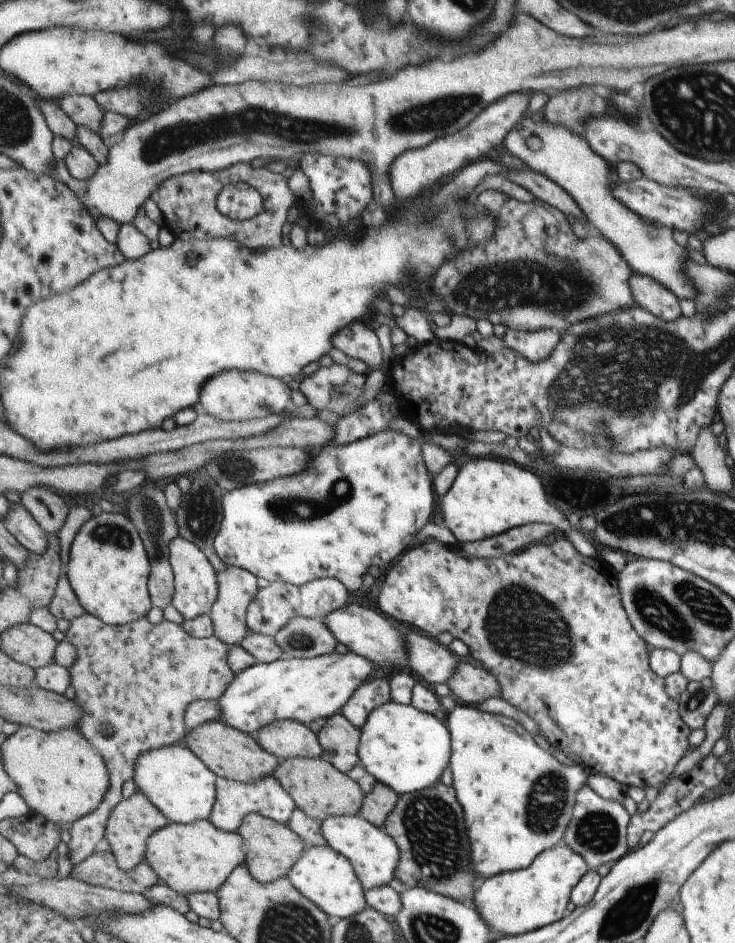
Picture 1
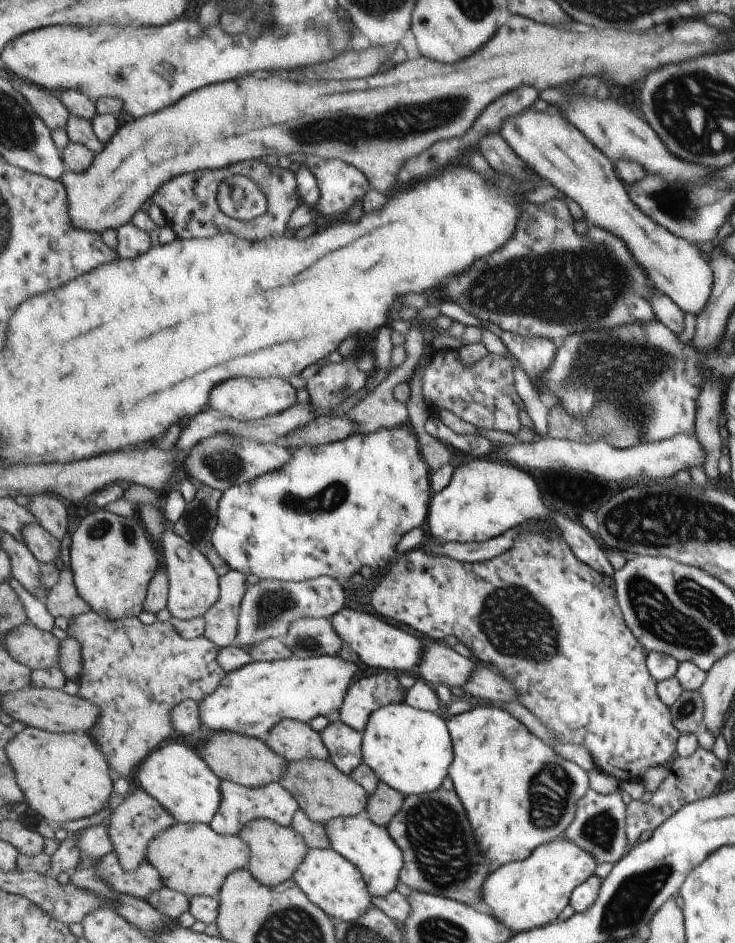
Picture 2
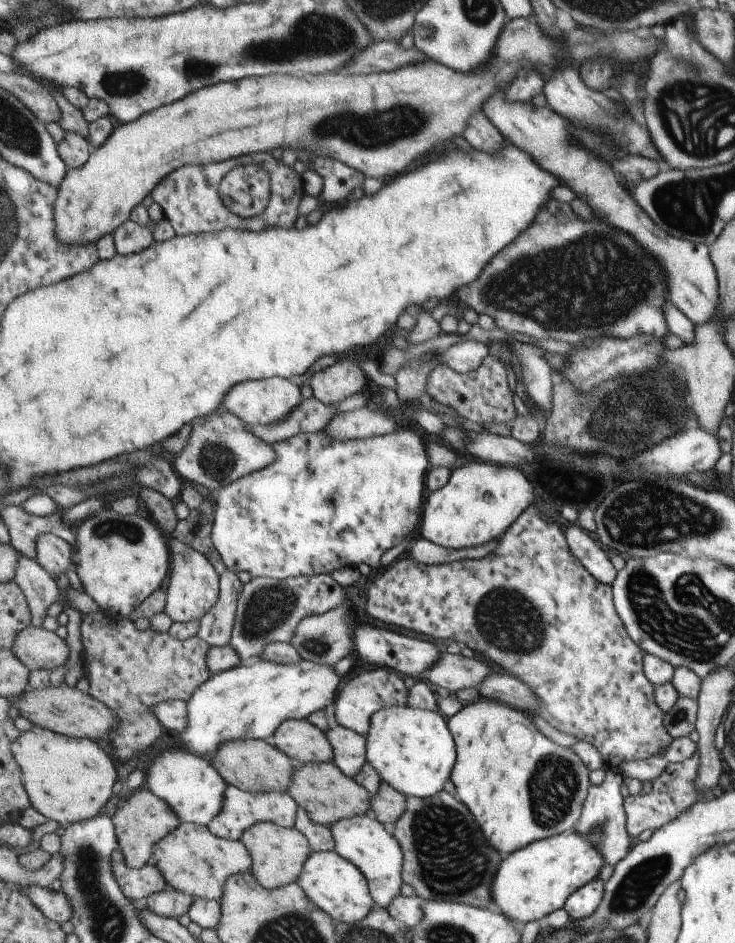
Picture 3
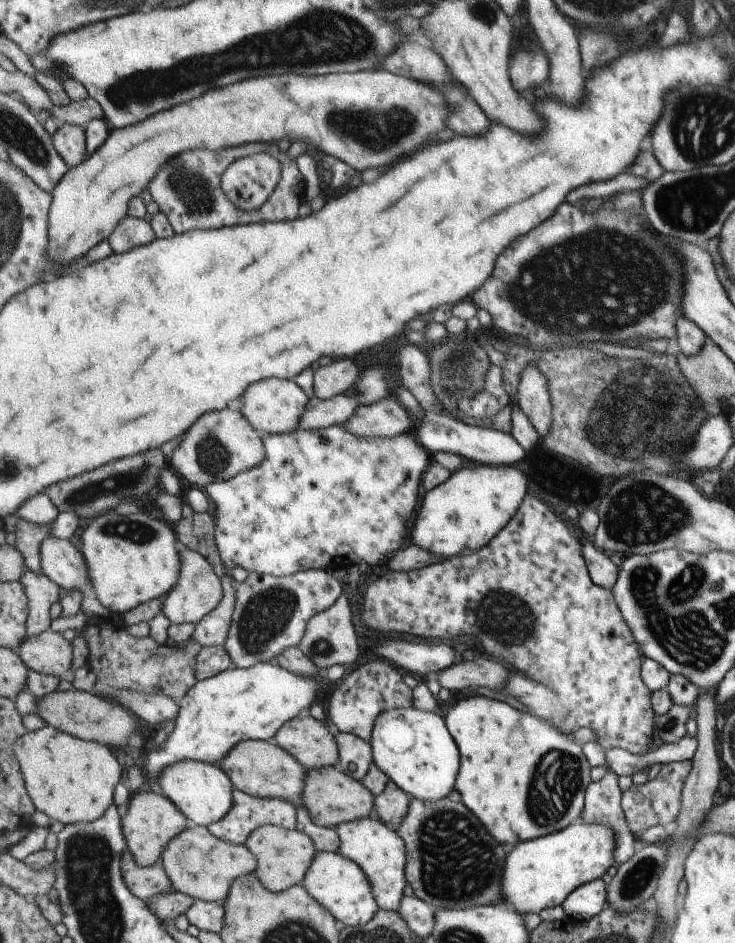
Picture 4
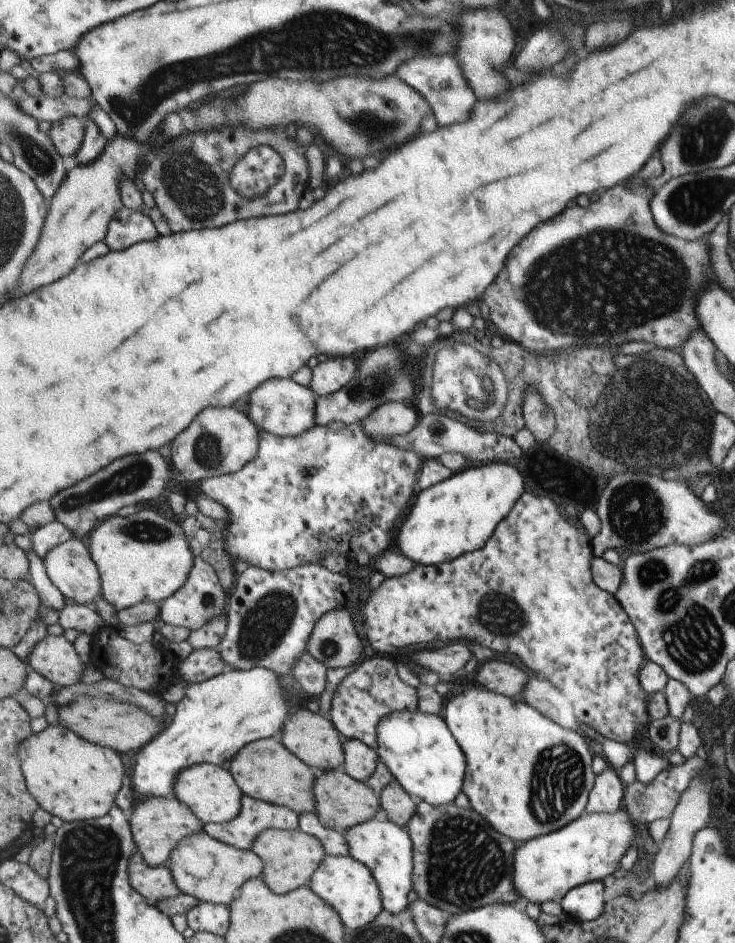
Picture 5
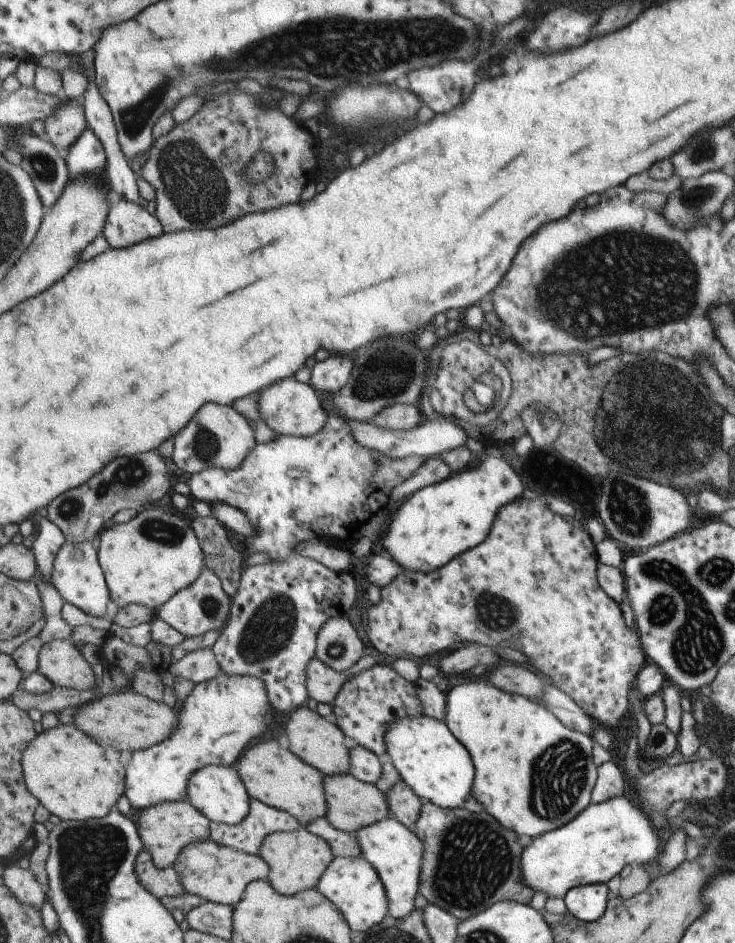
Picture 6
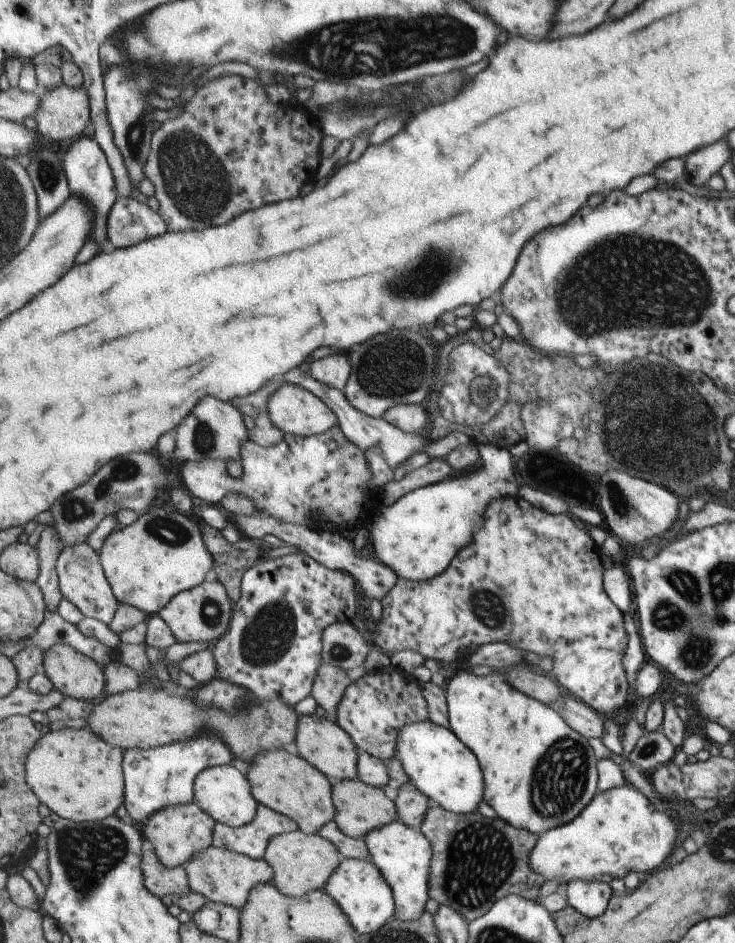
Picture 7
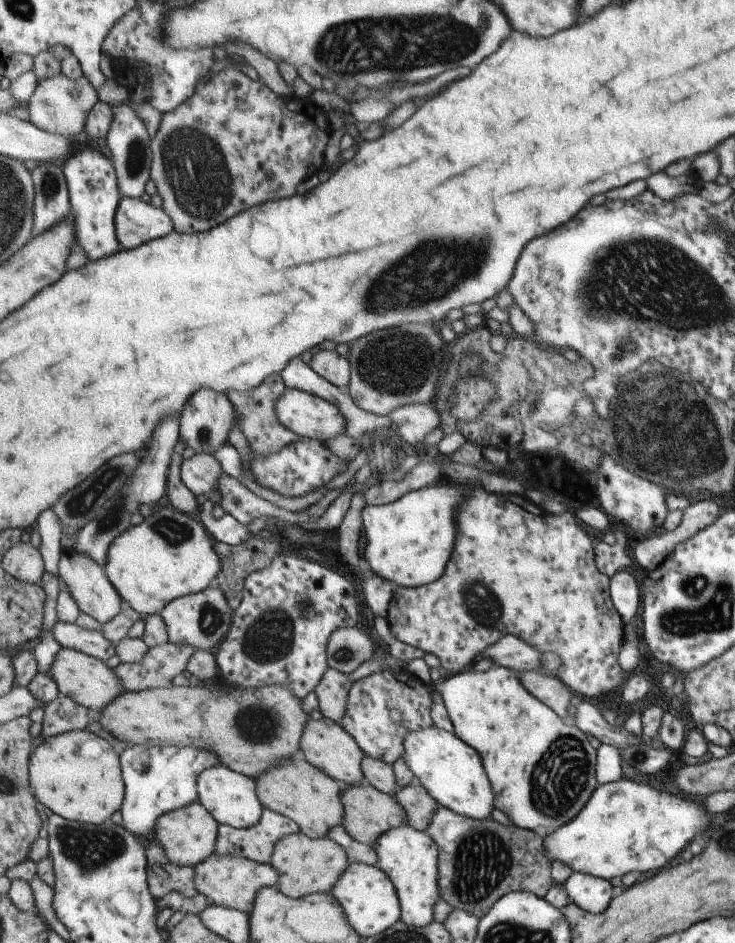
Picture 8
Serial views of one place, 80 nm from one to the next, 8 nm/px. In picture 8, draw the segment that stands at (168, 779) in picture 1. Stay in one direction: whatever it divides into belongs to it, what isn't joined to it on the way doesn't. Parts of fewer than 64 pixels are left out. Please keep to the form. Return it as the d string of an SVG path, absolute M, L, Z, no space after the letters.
M219 764L208 768L198 779L198 800L205 805L217 822L238 829L246 829L255 826L264 814L264 804L258 797L257 780L241 774L229 765Z

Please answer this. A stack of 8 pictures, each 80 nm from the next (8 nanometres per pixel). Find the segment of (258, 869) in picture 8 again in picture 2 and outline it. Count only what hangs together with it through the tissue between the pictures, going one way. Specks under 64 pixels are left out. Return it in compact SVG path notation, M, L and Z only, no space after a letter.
M175 823L152 840L148 848L147 860L160 872L165 886L182 892L190 898L199 895L215 897L219 900L220 892L228 876L236 870L247 869L252 856L248 844L240 835L222 835L211 824Z

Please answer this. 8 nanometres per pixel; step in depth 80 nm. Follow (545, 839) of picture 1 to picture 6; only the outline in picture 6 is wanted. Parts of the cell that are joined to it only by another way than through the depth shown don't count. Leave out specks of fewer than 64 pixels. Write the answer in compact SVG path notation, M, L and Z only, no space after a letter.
M489 680L465 682L448 692L446 719L471 753L476 765L474 798L483 810L497 818L497 822L527 840L561 828L591 804L591 788L595 782L595 768L591 760L589 734L580 733L563 724L551 714L543 702L494 687Z

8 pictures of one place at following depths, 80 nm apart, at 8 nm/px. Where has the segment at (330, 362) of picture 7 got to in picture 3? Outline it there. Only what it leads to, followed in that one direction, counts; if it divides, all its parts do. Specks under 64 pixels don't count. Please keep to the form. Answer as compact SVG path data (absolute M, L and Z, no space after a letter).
M351 360L336 363L334 366L316 373L309 382L313 396L326 405L333 405L343 398L361 392L369 382L359 363Z

